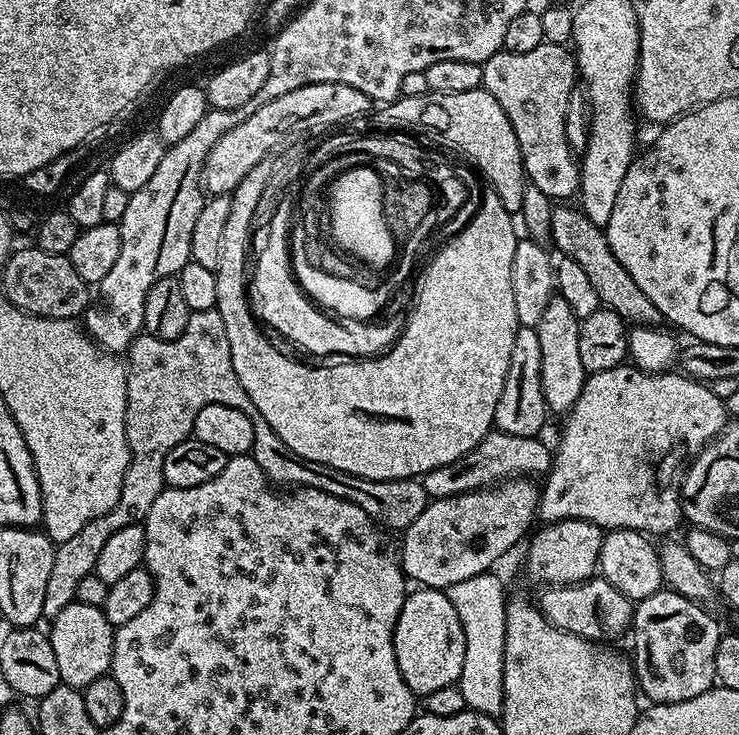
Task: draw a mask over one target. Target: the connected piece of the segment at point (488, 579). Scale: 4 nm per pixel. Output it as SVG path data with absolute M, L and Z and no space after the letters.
M491 571L466 578L466 582L454 582L447 588L450 606L462 622L466 634L466 659L462 661L462 674L458 687L462 690L464 707L469 712L499 718L504 709L502 674L504 673L504 647L506 646L506 610L504 584Z

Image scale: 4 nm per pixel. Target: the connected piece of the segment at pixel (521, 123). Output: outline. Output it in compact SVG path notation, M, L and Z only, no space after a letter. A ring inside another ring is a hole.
M545 42L526 54L503 50L495 52L483 65L482 86L487 92L494 94L494 98L498 98L498 106L506 110L510 126L514 126L514 134L518 136L518 146L522 150L526 180L538 186L538 190L542 190L542 194L546 194L553 202L571 201L568 199L571 196L573 199L580 190L580 166L566 138L567 103L570 102L571 91L578 86L575 55L565 45Z

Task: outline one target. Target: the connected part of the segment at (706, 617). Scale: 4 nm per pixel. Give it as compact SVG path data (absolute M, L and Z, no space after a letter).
M671 590L650 594L650 598L635 605L630 629L631 655L639 691L643 695L645 692L649 701L658 704L686 702L698 698L698 694L716 684L714 654L722 629L708 611L707 607Z

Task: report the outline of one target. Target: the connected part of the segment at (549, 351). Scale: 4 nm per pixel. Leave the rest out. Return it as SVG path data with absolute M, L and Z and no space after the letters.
M554 294L550 302L546 302L546 310L542 310L542 318L536 323L538 346L542 349L542 394L544 405L549 413L567 414L578 400L586 373L582 366L579 350L579 330L581 317L570 310L566 298Z

